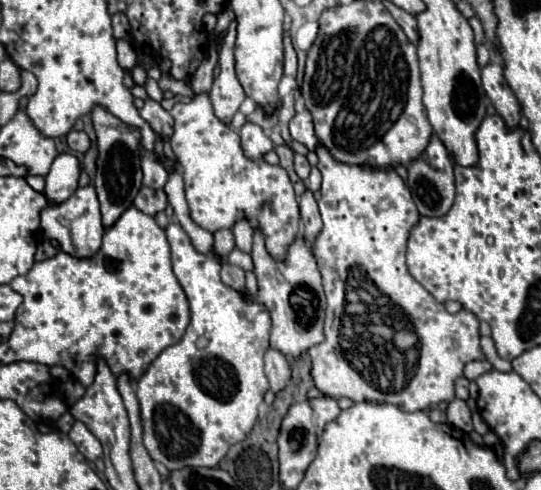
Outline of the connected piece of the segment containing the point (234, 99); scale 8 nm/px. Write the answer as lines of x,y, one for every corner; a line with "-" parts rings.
233,19
227,33
225,33
221,51
219,51
221,73
213,81
213,87
209,91
215,115
223,123
231,123
231,117
237,113
239,105
245,99
245,91
243,91
243,87
241,87
241,83
237,81
237,75
235,75
235,57
233,57
235,37
237,37
237,21

